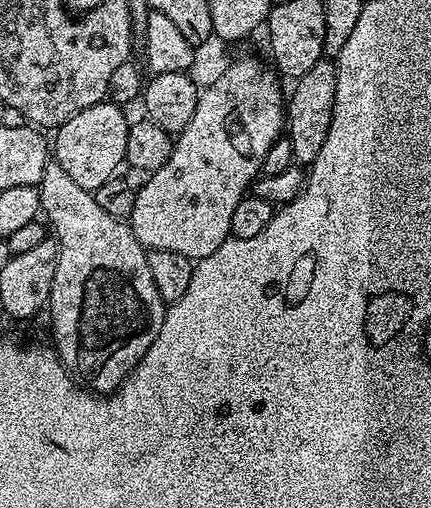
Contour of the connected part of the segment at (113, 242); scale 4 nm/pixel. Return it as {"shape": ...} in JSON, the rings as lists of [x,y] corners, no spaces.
{"shape":[[[51,161],[46,164],[44,177],[37,188],[38,196],[42,202],[41,214],[44,216],[47,224],[51,225],[51,223],[54,223],[55,233],[53,231],[53,234],[56,236],[58,245],[56,277],[52,277],[52,293],[48,304],[50,331],[54,334],[53,350],[56,352],[58,360],[65,365],[66,370],[74,376],[81,386],[93,391],[95,395],[110,395],[132,374],[135,365],[140,361],[140,357],[144,357],[144,353],[148,353],[152,341],[156,341],[156,333],[160,333],[160,325],[164,325],[167,304],[163,303],[160,293],[156,293],[156,285],[152,281],[152,269],[148,269],[148,252],[145,247],[140,245],[140,241],[136,241],[136,237],[132,233],[130,224],[126,219],[117,219],[112,217],[112,213],[107,213],[104,209],[100,209],[100,205],[96,205],[94,200],[94,193],[80,189],[80,185],[76,185],[76,181],[72,181],[72,177],[68,177],[68,173],[64,173],[64,169],[57,161]]]}

